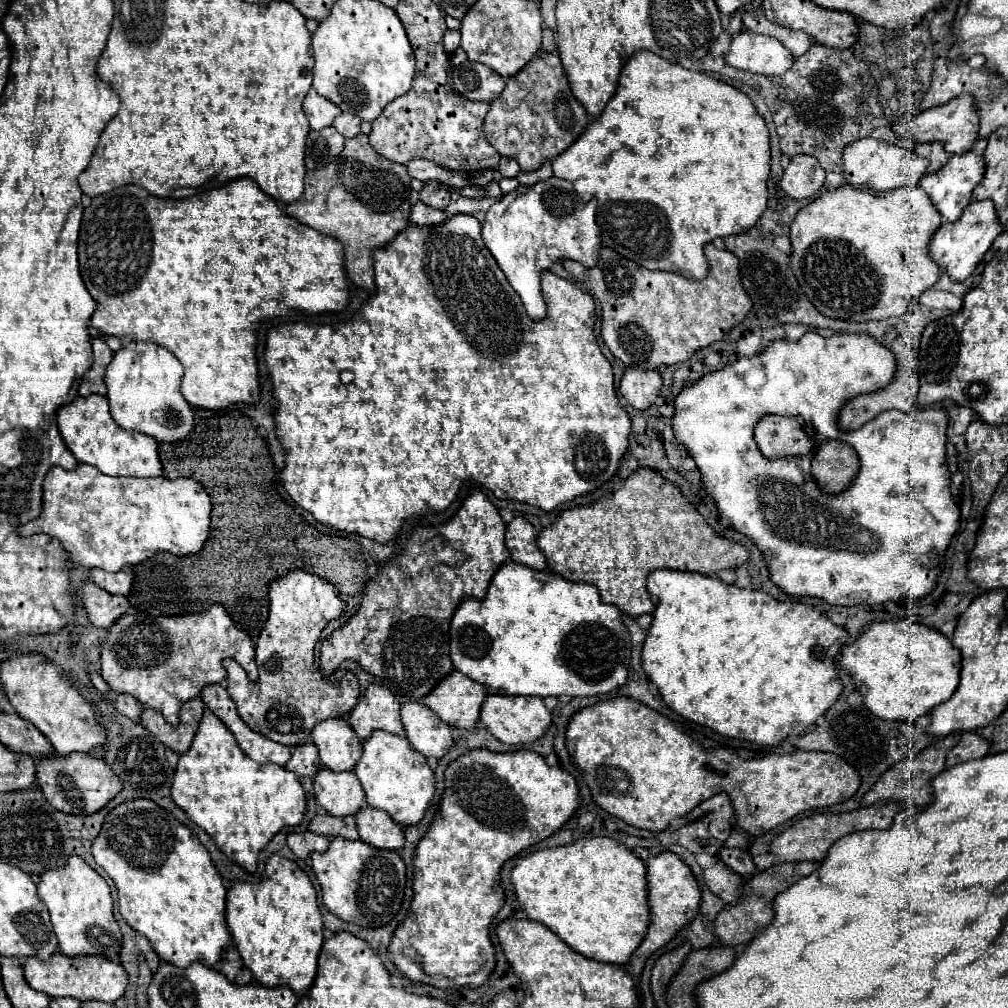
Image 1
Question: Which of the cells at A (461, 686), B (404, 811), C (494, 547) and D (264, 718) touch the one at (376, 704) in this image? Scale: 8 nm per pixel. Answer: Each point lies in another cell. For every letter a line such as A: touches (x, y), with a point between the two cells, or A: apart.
A: apart
B: touches (382, 730)
C: touches (390, 690)
D: touches (355, 706)

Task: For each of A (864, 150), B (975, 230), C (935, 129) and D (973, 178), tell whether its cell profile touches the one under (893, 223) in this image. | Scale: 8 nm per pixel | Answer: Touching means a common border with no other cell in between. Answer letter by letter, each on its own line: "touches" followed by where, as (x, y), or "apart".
A: touches (880, 191)
B: touches (928, 248)
C: apart
D: touches (932, 202)

